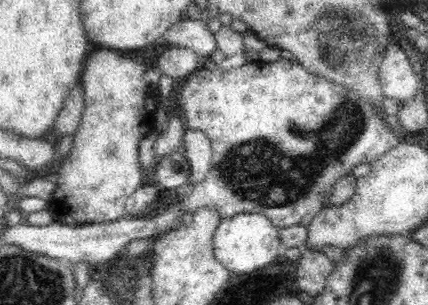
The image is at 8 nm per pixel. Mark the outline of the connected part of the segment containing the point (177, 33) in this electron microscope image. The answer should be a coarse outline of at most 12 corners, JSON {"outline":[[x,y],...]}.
{"outline":[[202,21],[172,25],[162,45],[184,47],[210,59],[216,37]]}

